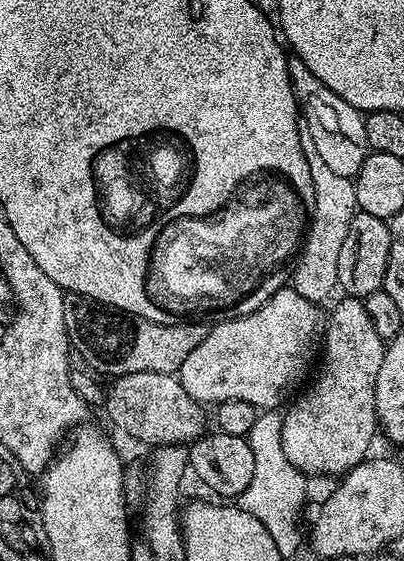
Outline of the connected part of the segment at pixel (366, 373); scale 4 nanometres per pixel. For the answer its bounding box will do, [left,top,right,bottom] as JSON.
[281,297,385,477]

